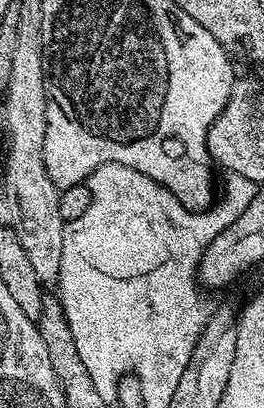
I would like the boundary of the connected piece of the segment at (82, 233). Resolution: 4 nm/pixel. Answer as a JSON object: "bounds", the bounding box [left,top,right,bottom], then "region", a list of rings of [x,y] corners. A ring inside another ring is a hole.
{"bounds":[56,164,222,338],"region":[[[124,164],[98,166],[84,185],[91,192],[91,203],[84,216],[65,223],[56,283],[68,324],[74,322],[74,318],[78,318],[78,322],[82,322],[82,318],[98,318],[98,322],[102,322],[106,314],[114,314],[114,310],[126,306],[126,310],[158,310],[158,314],[170,314],[170,318],[178,318],[178,330],[182,330],[178,338],[186,338],[186,334],[198,338],[208,321],[208,309],[197,279],[198,262],[206,245],[222,231],[221,205],[215,204],[208,210],[184,208],[168,188]]]}

